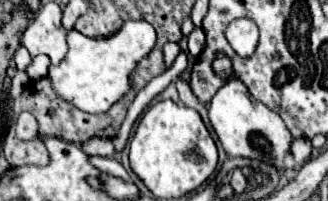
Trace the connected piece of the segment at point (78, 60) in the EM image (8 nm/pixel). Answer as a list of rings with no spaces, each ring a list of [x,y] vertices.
[[[128,20],[120,26],[118,32],[104,38],[90,38],[80,34],[78,30],[68,32],[68,54],[58,66],[50,66],[48,78],[54,84],[54,90],[60,98],[68,100],[76,108],[98,114],[106,112],[112,104],[116,104],[122,96],[126,96],[132,88],[130,74],[136,64],[150,52],[154,46],[156,32],[146,22]]]

